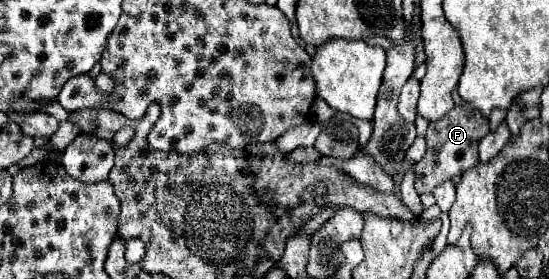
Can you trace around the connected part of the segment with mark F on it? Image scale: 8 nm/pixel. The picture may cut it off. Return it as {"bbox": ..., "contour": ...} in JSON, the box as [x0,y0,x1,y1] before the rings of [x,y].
{"bbox":[414,105,490,193],"contour":[[[456,105],[448,115],[438,119],[436,123],[430,123],[426,131],[426,155],[414,163],[414,175],[416,175],[416,191],[432,193],[432,189],[448,179],[454,179],[456,175],[462,175],[470,167],[478,165],[478,143],[482,137],[490,133],[488,121],[472,109],[472,105]]]}

